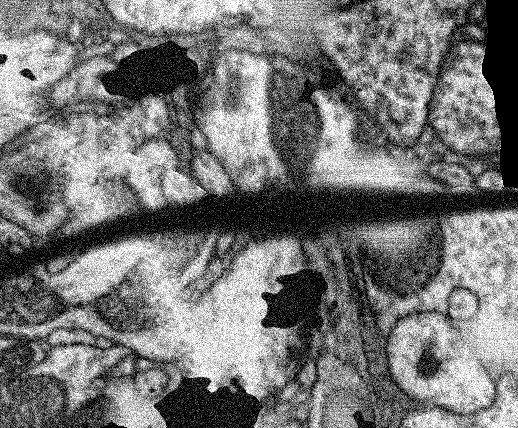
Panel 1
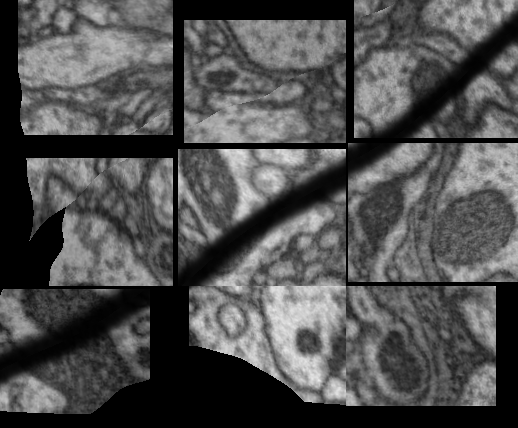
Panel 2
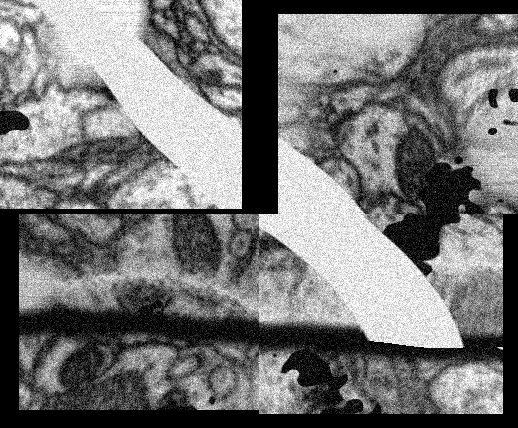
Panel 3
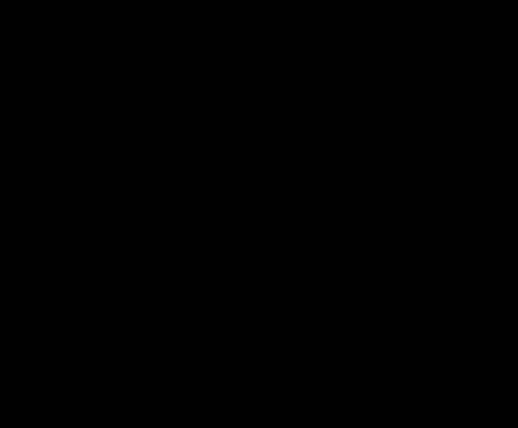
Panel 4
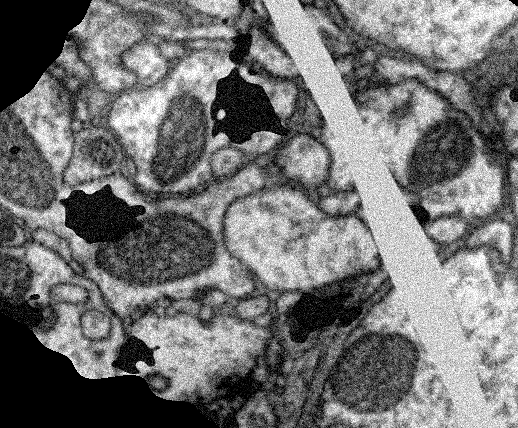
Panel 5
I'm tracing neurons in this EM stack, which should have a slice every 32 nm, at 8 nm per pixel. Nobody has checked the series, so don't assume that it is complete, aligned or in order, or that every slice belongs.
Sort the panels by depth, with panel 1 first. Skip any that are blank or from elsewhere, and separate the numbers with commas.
1, 5, 3, 2

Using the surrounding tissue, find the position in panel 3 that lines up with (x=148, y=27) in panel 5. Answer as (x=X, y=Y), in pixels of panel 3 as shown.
(x=59, y=181)

